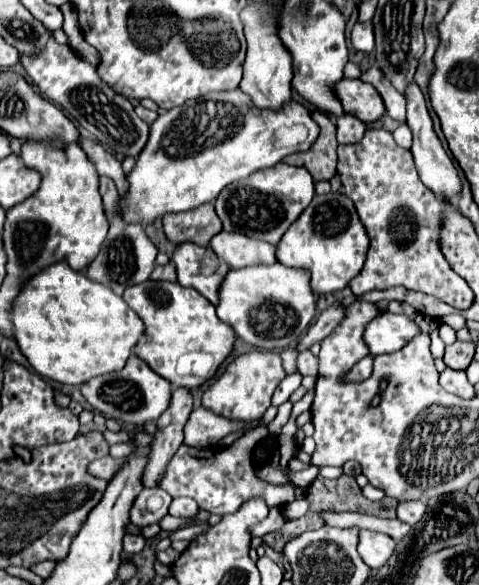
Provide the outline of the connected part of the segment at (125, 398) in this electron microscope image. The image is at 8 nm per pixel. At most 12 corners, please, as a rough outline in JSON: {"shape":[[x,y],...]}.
{"shape":[[137,355],[81,385],[105,417],[141,427],[171,403],[171,383]]}

